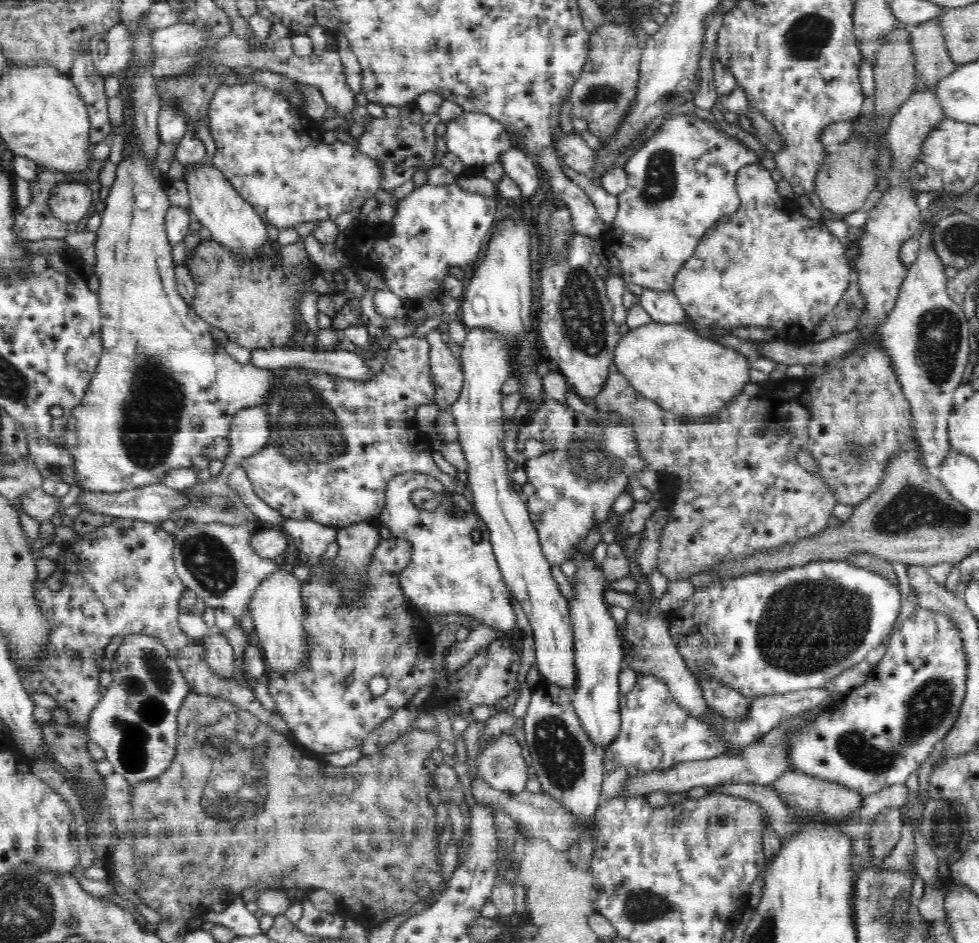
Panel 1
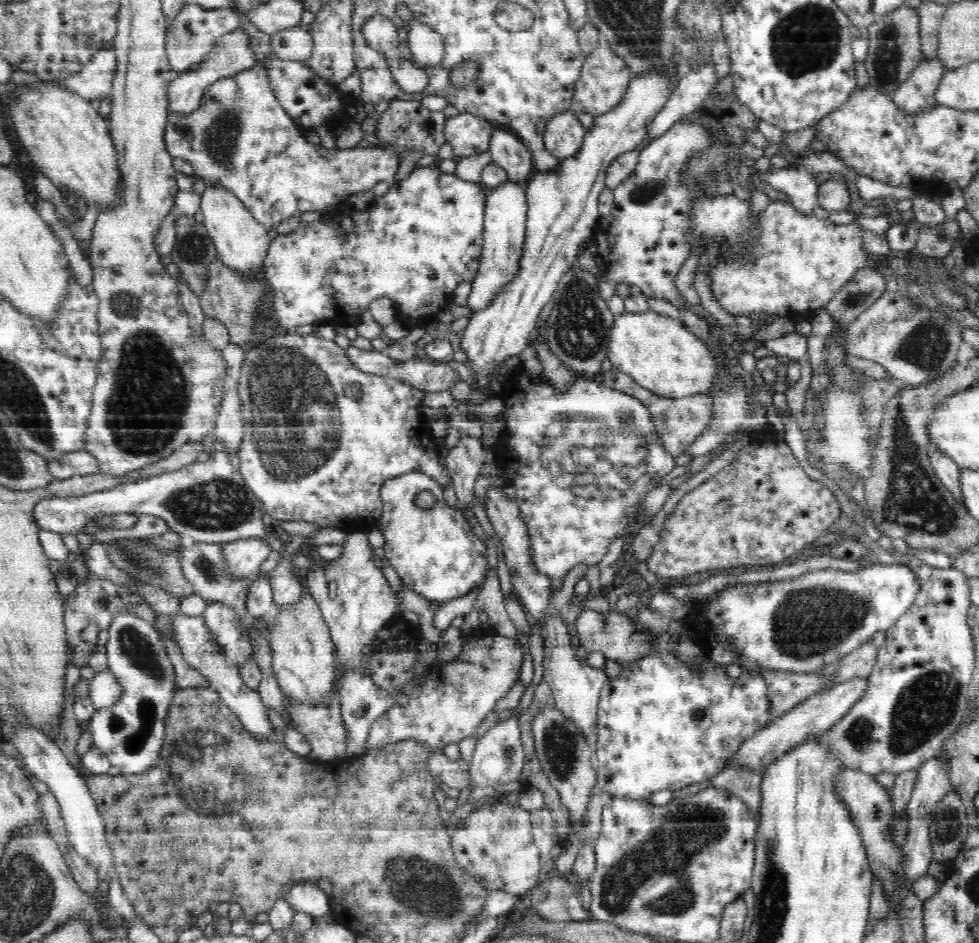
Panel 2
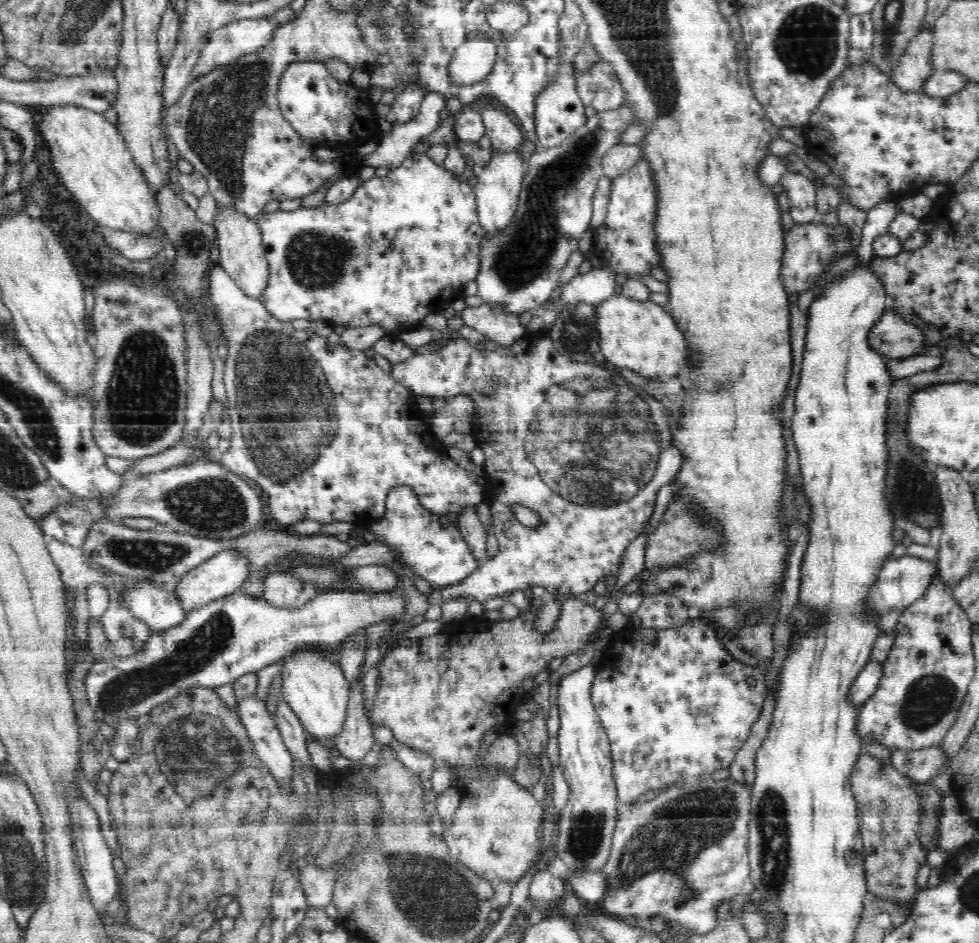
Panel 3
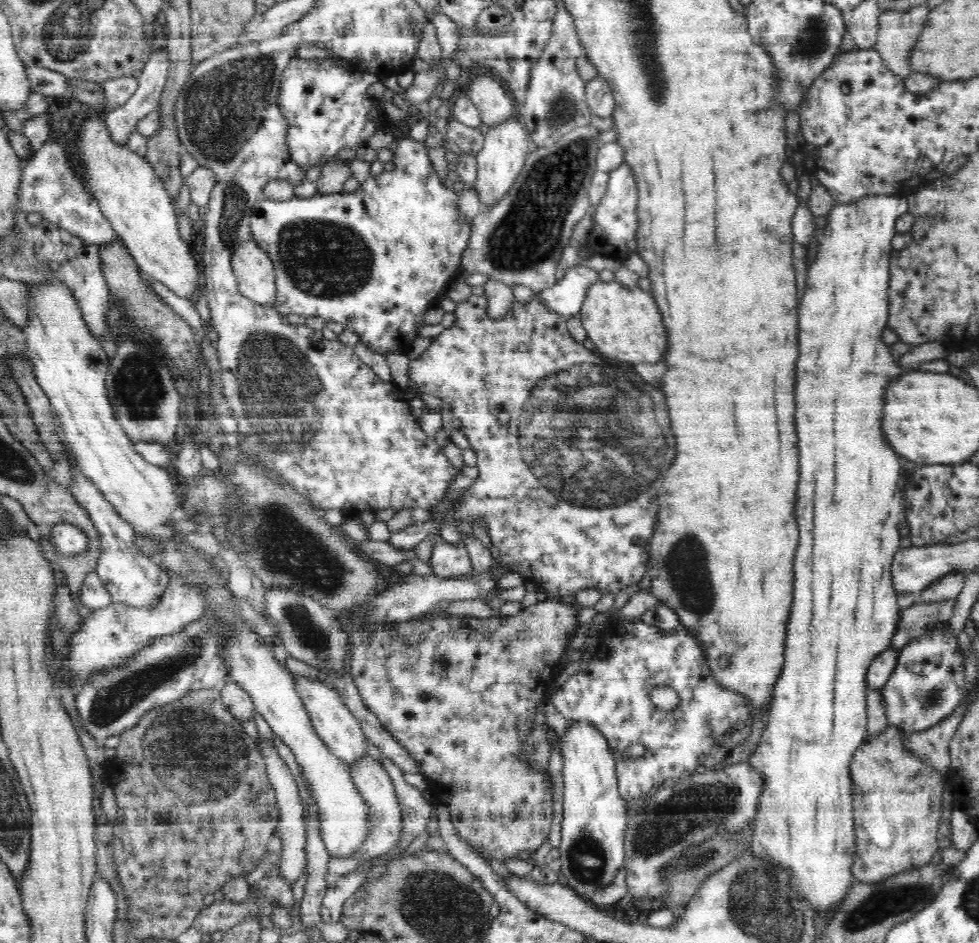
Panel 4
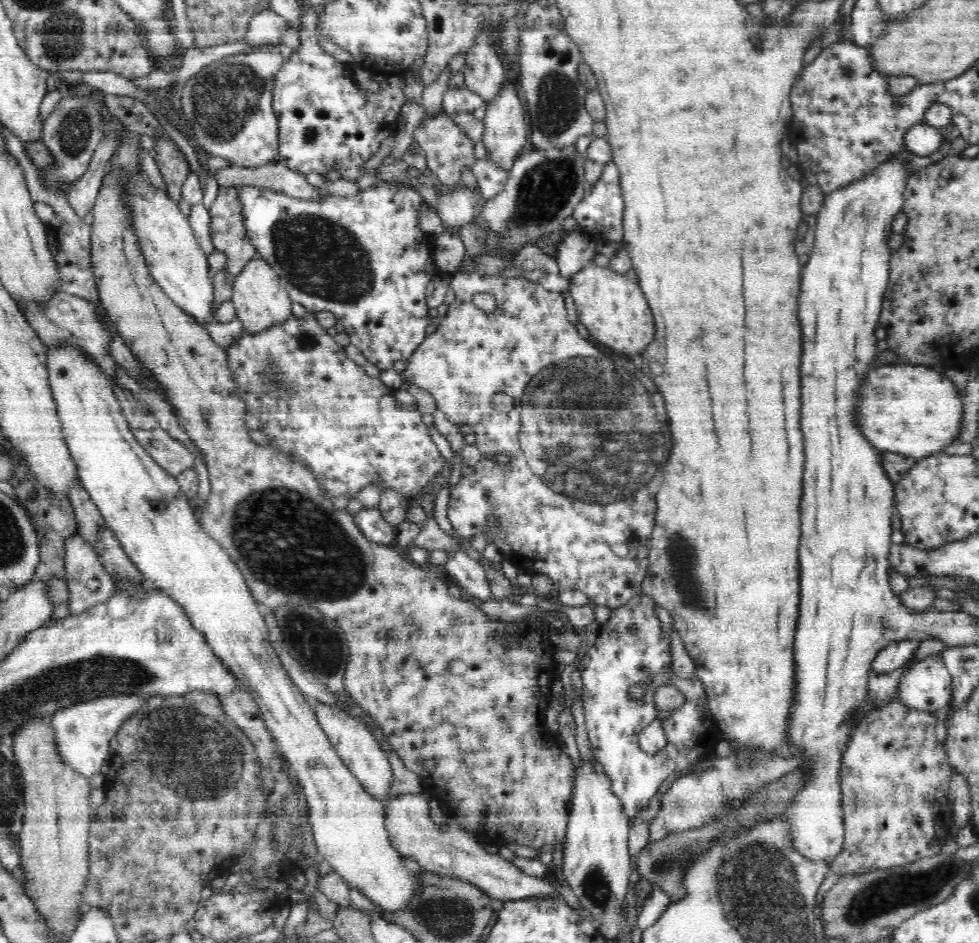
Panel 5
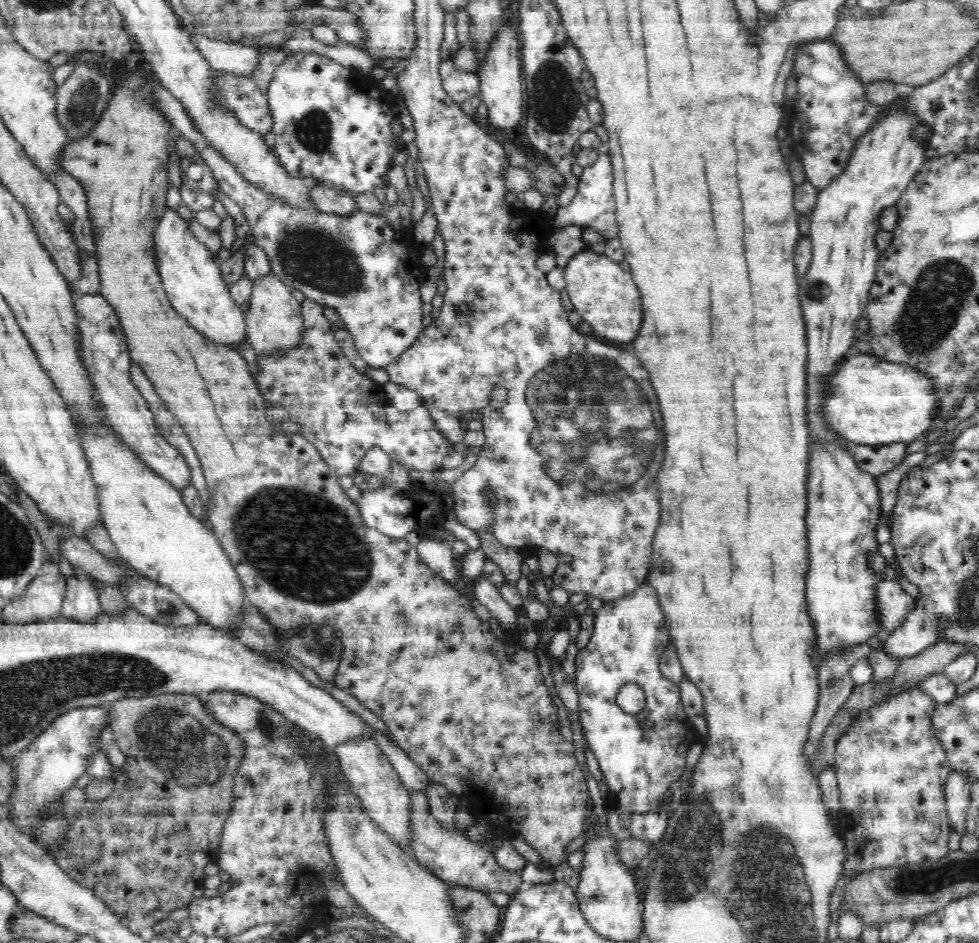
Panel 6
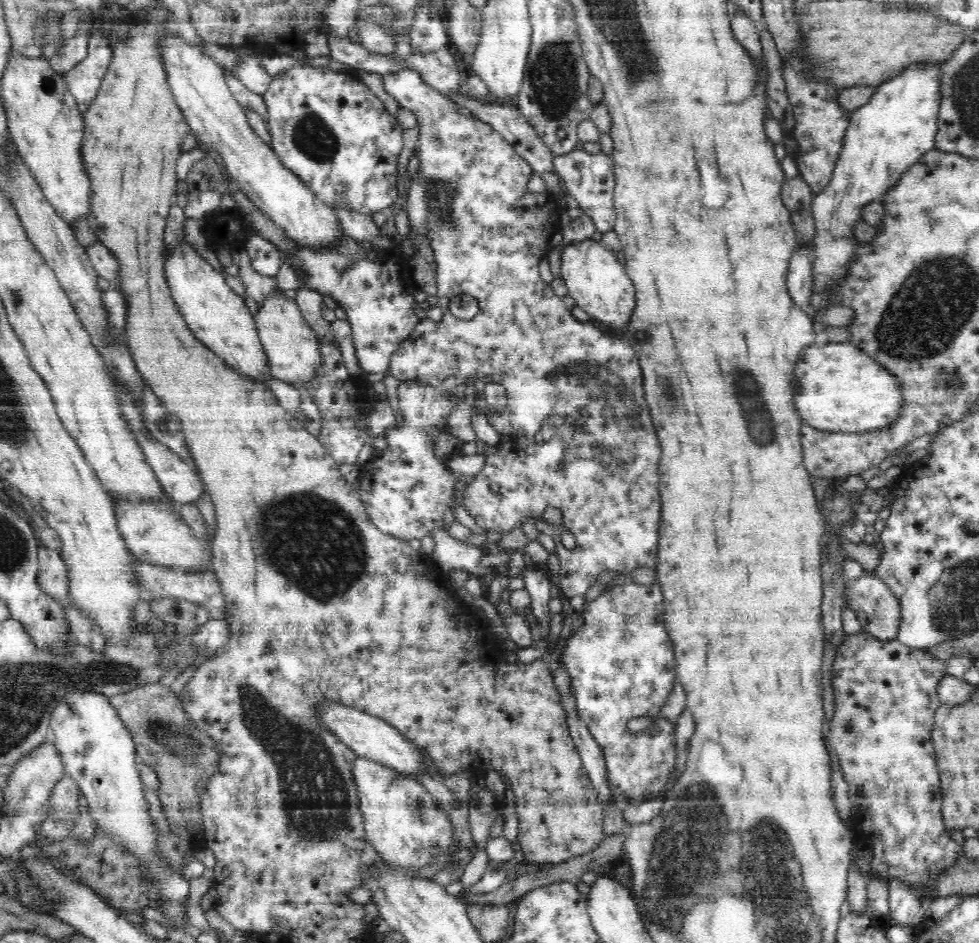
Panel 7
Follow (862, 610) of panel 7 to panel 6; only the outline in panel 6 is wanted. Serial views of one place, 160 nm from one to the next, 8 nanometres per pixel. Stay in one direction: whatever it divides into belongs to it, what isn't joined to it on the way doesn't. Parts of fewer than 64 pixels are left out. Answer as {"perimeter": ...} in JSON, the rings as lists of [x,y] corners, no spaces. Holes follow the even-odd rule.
{"perimeter":[[[882,579],[878,588],[878,603],[882,609],[881,642],[886,642],[894,629],[903,623],[916,598],[906,593],[899,581]]]}

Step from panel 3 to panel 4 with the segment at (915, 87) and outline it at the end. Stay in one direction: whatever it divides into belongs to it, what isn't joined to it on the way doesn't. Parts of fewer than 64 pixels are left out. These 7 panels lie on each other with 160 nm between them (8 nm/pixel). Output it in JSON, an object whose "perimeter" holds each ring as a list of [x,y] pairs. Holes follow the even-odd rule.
{"perimeter":[[[927,3],[911,6],[905,11],[886,9],[879,16],[879,31],[874,50],[882,57],[883,64],[899,78],[913,74],[912,50],[924,32],[928,18]]]}

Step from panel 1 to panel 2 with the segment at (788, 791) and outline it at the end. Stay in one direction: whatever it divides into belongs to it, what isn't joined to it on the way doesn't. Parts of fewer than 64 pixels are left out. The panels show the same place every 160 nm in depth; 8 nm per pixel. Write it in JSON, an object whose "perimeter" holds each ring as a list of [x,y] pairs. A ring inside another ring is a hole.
{"perimeter":[[[846,770],[838,772],[832,782],[836,797],[848,808],[852,823],[859,831],[862,842],[867,854],[868,864],[870,865],[873,876],[877,876],[882,885],[894,884],[891,873],[898,868],[903,856],[899,854],[898,846],[892,841],[890,826],[895,821],[895,811],[892,808],[891,790],[887,790],[868,775],[856,770]]]}

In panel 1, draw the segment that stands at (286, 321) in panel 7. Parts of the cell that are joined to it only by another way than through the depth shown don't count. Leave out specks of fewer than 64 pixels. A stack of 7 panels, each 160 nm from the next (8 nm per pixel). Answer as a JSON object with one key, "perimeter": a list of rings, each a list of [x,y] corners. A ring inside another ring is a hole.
{"perimeter":[[[198,161],[184,166],[183,180],[186,181],[187,194],[190,197],[190,212],[195,220],[198,220],[203,226],[206,226],[211,232],[211,239],[218,244],[225,245],[226,248],[234,250],[242,255],[250,255],[260,248],[268,239],[266,225],[258,216],[257,209],[242,198],[241,193],[229,183],[224,173],[216,165],[205,164],[204,161]]]}

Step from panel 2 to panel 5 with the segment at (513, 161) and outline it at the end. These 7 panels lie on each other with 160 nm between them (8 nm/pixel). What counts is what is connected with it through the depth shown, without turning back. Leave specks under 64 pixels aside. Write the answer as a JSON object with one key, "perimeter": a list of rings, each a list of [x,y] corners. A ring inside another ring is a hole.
{"perimeter":[[[490,29],[480,31],[474,38],[469,52],[465,54],[465,85],[480,95],[485,105],[499,95],[498,91],[508,81],[502,60],[498,59],[498,53],[494,48],[497,33]]]}

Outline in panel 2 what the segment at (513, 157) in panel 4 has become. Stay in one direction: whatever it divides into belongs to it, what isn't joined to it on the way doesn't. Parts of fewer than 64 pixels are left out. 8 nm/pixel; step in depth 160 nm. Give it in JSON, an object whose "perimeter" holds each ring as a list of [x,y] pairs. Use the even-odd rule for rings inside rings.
{"perimeter":[[[509,179],[503,185],[487,190],[485,204],[485,227],[483,232],[483,247],[480,257],[479,272],[472,282],[472,292],[468,304],[474,315],[492,307],[497,299],[521,272],[521,256],[524,254],[526,219],[529,205],[522,183]]]}

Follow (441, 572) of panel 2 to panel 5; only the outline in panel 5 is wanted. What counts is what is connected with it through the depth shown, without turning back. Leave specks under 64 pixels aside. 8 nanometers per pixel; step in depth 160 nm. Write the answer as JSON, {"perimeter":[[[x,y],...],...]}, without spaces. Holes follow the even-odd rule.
{"perimeter":[[[450,550],[446,570],[453,580],[462,586],[462,590],[472,594],[480,601],[486,602],[493,598],[484,565],[480,564],[478,559],[471,558],[465,551]]]}

